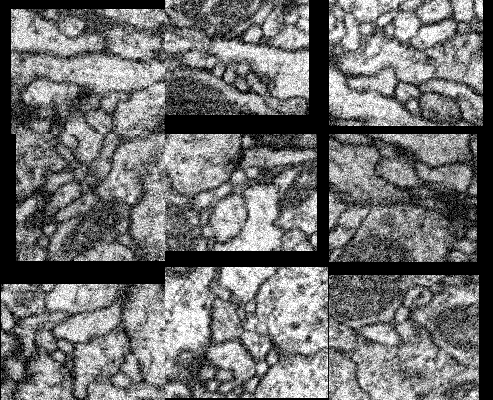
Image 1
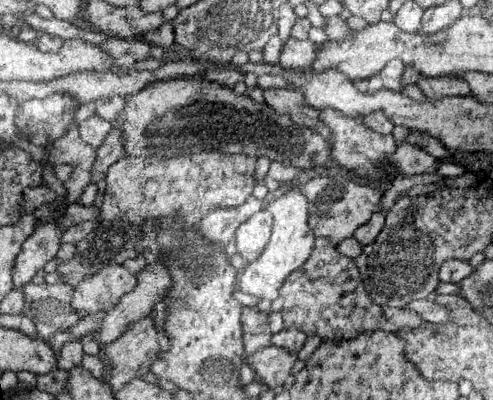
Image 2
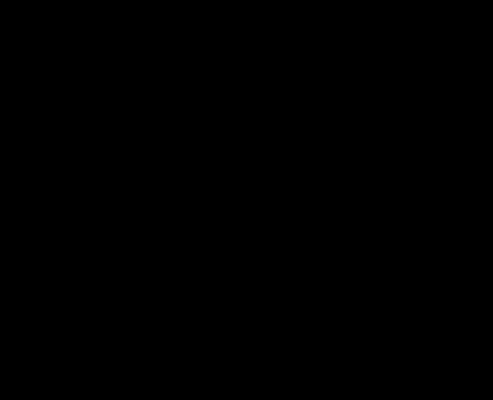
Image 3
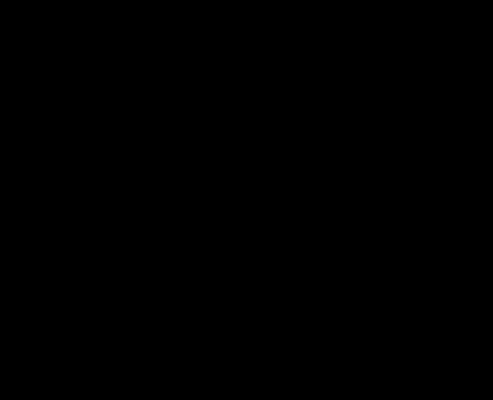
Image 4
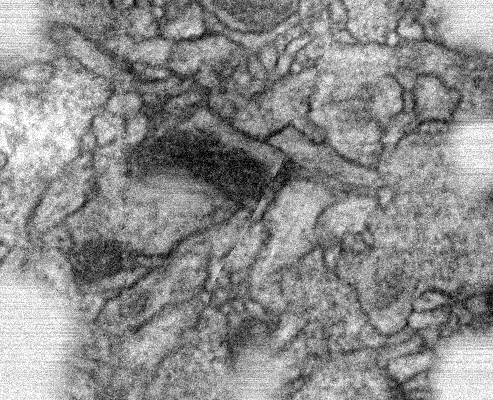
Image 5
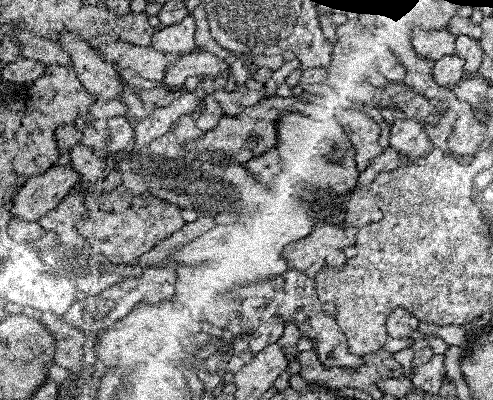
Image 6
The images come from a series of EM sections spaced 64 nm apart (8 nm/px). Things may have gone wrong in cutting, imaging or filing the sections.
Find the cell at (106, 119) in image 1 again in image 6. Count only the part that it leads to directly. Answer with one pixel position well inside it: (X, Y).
(67, 135)

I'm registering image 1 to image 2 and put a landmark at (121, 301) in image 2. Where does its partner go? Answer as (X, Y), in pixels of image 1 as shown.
(101, 299)

